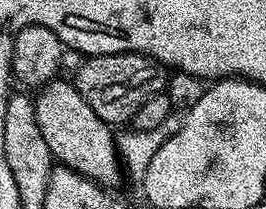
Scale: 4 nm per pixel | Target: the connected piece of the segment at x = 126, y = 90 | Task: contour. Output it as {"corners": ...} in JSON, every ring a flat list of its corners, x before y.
{"corners":[[120,51,117,55,91,55,76,68,77,91,95,109,103,122,110,125,128,124,135,113,152,95,162,94,165,88,166,68,139,51]]}

